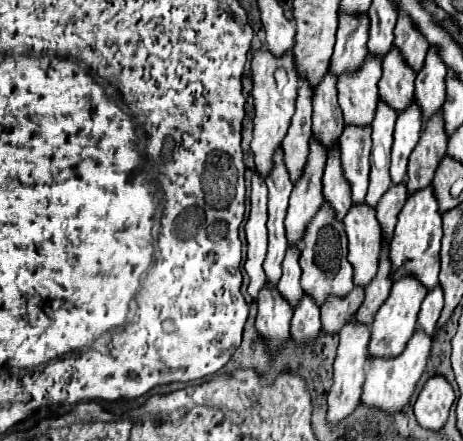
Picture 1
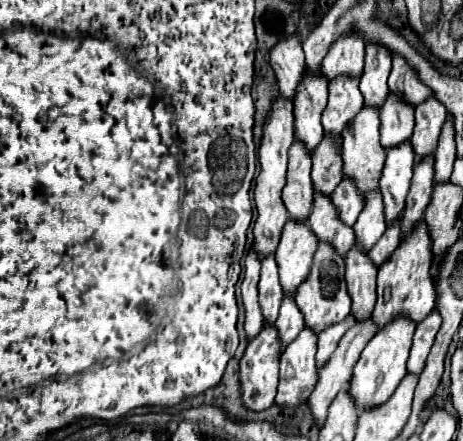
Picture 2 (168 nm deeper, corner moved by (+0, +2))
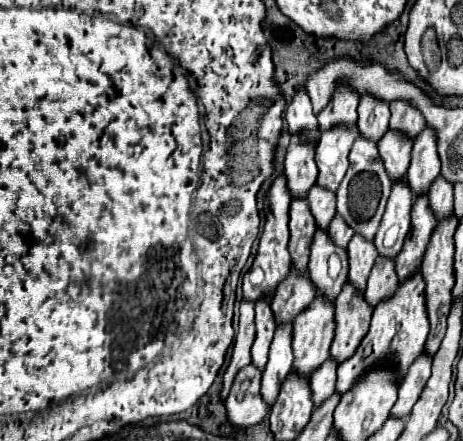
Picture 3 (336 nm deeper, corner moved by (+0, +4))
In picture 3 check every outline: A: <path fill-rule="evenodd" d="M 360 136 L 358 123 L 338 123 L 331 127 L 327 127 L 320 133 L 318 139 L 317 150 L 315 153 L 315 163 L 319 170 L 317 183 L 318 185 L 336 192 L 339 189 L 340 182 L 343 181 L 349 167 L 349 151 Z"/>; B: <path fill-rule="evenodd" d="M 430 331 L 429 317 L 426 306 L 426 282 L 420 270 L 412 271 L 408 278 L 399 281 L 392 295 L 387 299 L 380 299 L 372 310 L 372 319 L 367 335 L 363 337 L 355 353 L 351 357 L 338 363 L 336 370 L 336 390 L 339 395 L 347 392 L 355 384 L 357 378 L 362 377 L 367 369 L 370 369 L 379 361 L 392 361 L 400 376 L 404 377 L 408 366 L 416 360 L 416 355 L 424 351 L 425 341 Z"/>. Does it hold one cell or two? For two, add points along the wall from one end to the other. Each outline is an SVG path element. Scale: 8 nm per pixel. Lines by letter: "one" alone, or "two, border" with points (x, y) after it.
A: one
B: one

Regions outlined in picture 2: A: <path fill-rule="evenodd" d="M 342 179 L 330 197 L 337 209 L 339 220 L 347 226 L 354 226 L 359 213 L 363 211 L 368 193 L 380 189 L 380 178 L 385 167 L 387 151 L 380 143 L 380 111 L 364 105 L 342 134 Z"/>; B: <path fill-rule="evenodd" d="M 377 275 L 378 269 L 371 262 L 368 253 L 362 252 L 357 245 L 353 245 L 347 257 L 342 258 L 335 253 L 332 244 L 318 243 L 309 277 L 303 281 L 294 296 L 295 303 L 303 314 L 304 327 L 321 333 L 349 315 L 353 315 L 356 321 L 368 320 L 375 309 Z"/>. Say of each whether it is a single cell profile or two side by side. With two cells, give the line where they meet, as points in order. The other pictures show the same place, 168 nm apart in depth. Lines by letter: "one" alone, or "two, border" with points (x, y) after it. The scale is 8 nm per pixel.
A: two, border (344, 177), (346, 176), (354, 183), (354, 186), (361, 193), (364, 202)
B: two, border (344, 258), (344, 280), (346, 292), (350, 298), (350, 314)

